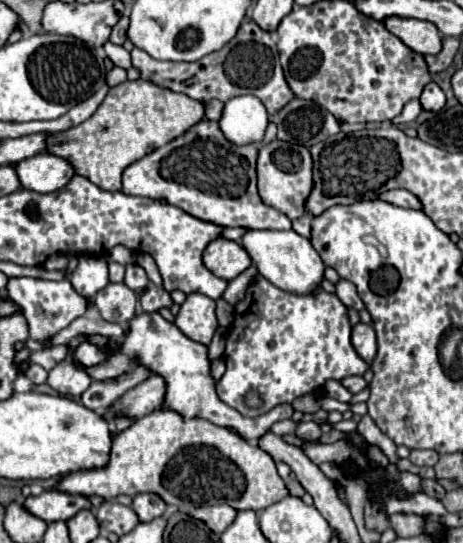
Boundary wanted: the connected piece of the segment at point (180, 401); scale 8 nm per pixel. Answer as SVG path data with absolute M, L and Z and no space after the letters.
M142 312L138 316L134 316L128 322L128 330L124 334L122 340L118 340L118 348L112 350L108 344L112 342L110 336L100 336L100 334L80 334L76 338L72 338L68 342L68 356L74 360L74 350L76 346L80 346L82 342L90 342L94 346L98 346L104 354L106 360L100 362L98 366L82 366L78 364L92 380L98 382L108 382L108 380L118 380L120 376L124 376L126 372L138 368L138 366L146 366L150 370L150 374L158 374L162 378L166 378L166 398L162 402L162 410L174 410L176 414L182 414L182 418L204 418L212 424L218 426L230 426L236 428L240 432L240 436L244 436L246 440L258 440L264 432L270 430L270 426L278 420L284 418L292 418L292 406L290 404L280 404L274 410L256 416L256 418L246 418L242 414L238 414L234 408L230 408L228 404L224 404L218 394L216 394L216 380L212 378L210 372L210 358L208 358L208 346L194 342L190 338L186 338L186 334L182 334L178 330L178 326L174 322L168 322L160 316L160 312Z

